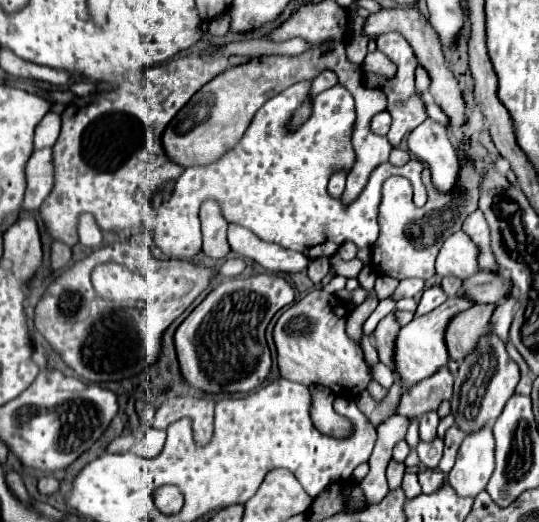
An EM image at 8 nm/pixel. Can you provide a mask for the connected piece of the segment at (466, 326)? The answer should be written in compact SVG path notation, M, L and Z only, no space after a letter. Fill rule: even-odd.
M477 304L473 310L465 310L465 314L457 314L457 318L453 318L449 334L445 334L445 344L449 346L451 360L461 362L477 348L481 336L491 332L489 326L495 308L495 304Z

